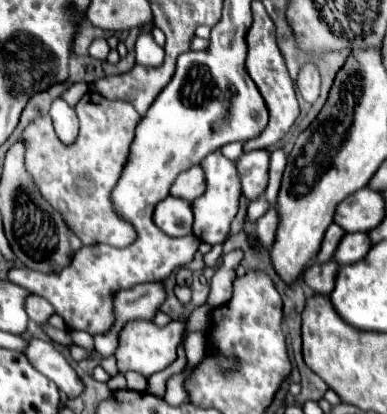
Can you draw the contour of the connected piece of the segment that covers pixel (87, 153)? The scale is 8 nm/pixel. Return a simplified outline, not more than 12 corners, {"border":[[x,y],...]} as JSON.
{"border":[[88,91],[80,133],[24,129],[26,171],[84,243],[132,243],[110,203],[138,113]]}

